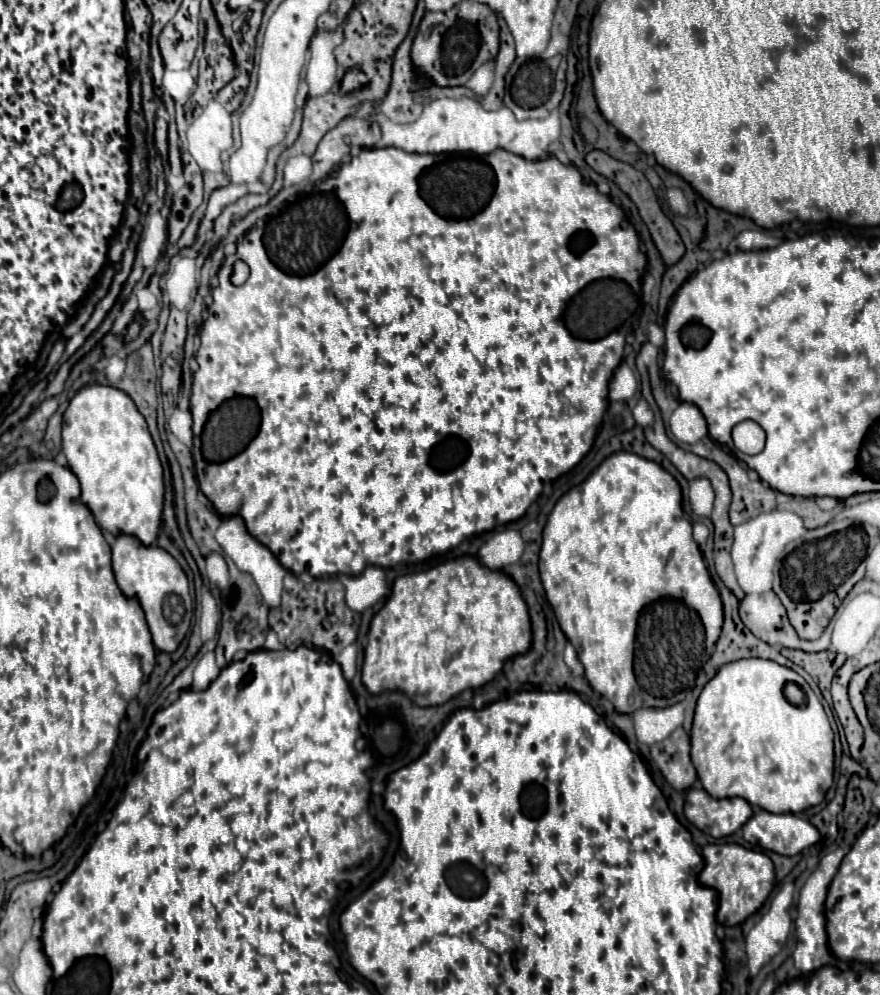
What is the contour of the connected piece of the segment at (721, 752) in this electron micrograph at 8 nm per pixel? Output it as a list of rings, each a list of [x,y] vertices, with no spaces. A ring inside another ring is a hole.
[[[736,660],[734,664],[724,664],[722,668],[718,668],[716,676],[702,688],[698,696],[690,738],[690,756],[698,772],[698,780],[714,798],[738,796],[768,812],[796,814],[820,804],[832,784],[834,734],[828,716],[804,678],[786,666],[774,664],[772,660]],[[786,682],[796,682],[802,688],[806,696],[806,702],[802,706],[790,704],[786,700]]]

